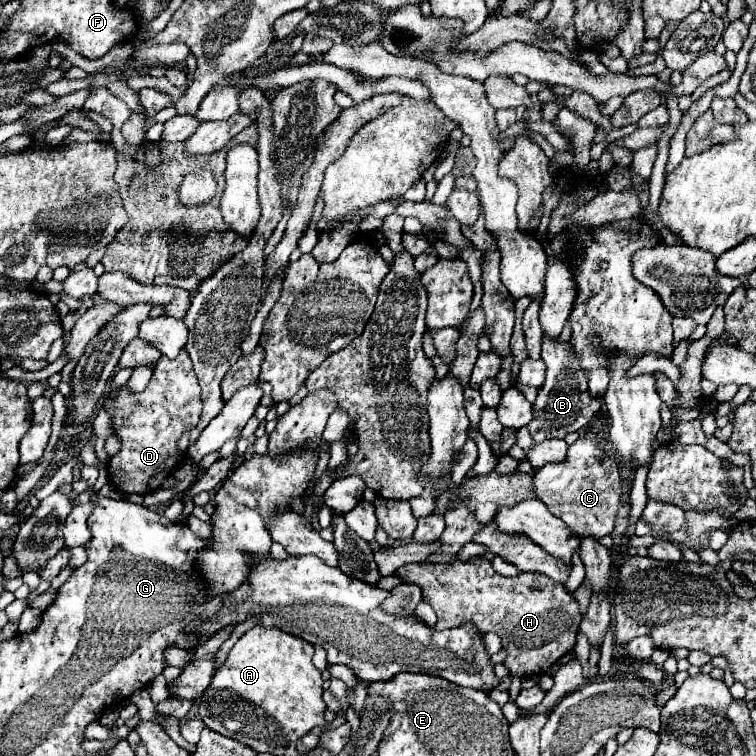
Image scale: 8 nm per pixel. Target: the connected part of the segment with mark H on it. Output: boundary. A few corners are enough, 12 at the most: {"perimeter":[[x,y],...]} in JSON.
{"perimeter":[[406,564],[434,630],[496,632],[512,676],[546,674],[580,610],[546,574]]}

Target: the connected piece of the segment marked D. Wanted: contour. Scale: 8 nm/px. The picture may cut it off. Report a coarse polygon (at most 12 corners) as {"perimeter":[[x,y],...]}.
{"perimeter":[[186,350],[104,402],[112,486],[142,496],[186,460],[200,386]]}

